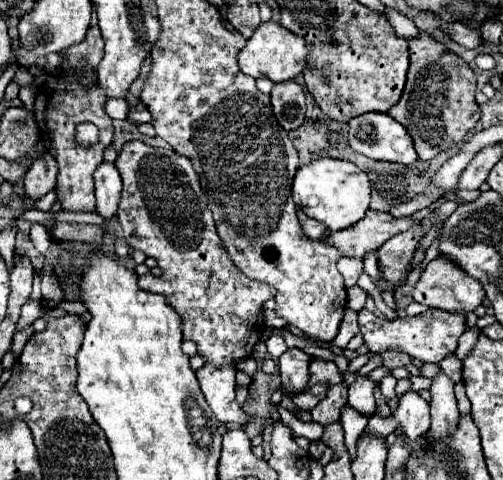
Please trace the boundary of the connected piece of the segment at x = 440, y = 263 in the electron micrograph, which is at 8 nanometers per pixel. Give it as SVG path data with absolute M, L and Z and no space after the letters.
M437 257L437 259L429 261L429 265L425 267L421 279L417 281L417 285L413 289L413 301L421 303L421 305L445 309L451 313L459 313L459 315L471 313L477 305L483 303L483 299L485 299L483 287L473 277L469 277L463 269L459 269L451 261L445 261L445 257Z

